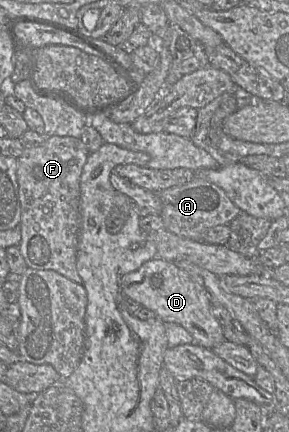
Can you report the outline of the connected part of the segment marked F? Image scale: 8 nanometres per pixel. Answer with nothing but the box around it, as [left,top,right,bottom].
[17,136,89,284]

